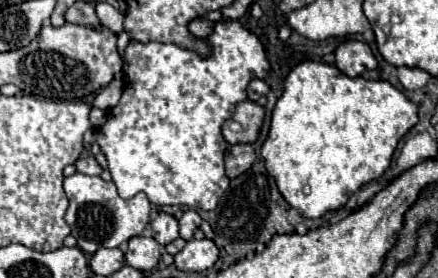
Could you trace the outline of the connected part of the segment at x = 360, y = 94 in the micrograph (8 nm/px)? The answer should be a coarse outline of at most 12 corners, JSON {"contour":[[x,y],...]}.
{"contour":[[305,60],[261,147],[303,217],[391,165],[417,105]]}

